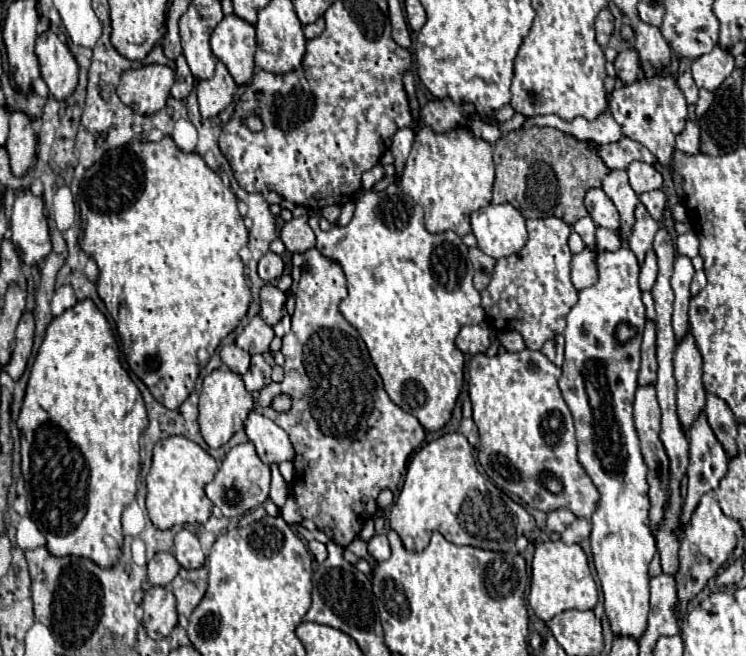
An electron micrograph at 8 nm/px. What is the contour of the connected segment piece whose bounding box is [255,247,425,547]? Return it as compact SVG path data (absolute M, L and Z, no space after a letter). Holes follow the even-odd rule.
M315 247L305 253L309 271L301 275L297 285L297 305L291 321L291 333L283 337L281 353L285 355L285 379L281 383L271 383L259 393L257 413L275 421L289 437L295 447L295 487L293 495L301 509L303 519L311 519L317 529L321 529L337 545L347 547L363 529L365 521L377 511L377 495L381 489L397 489L403 471L407 469L409 455L421 447L425 439L425 429L421 423L401 411L385 393L379 383L379 373L369 357L369 351L359 337L357 329L339 313L339 303L347 297L347 279L339 261L323 257ZM277 393L289 393L293 397L293 407L289 413L277 413L271 407L271 397Z

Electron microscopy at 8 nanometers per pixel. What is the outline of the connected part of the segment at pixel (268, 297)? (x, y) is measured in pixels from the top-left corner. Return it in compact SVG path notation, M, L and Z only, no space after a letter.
M265 283L261 287L261 317L267 325L275 325L283 315L285 315L285 301L287 301L287 295L271 285L271 283Z

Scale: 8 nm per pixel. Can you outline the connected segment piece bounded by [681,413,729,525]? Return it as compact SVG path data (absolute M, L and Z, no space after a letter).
M701 413L701 417L693 423L691 431L689 431L689 469L687 469L687 479L689 479L689 485L687 485L687 499L685 499L685 505L683 505L683 513L681 513L681 523L685 525L685 521L691 517L691 513L695 511L699 499L709 493L709 491L715 491L719 487L719 481L723 479L723 475L727 473L727 463L729 463L729 457L725 453L725 449L719 445L719 441L715 439L707 419L705 419L705 413Z

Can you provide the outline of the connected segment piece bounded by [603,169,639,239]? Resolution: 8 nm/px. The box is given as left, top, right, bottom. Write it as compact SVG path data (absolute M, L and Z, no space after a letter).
M623 169L609 171L609 175L603 179L603 191L615 203L619 217L621 217L621 227L617 229L617 235L621 239L629 239L633 223L635 223L633 211L635 211L639 199L627 181L627 171L623 171Z

